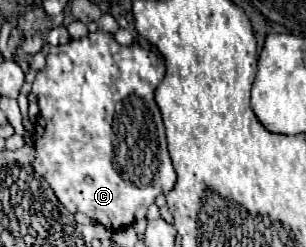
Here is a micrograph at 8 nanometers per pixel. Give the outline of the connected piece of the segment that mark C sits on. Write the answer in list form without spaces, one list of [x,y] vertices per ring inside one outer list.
[[[101,30],[87,34],[85,38],[79,40],[71,40],[63,46],[45,46],[43,54],[47,58],[47,66],[43,70],[37,72],[35,82],[33,82],[33,94],[37,96],[37,104],[39,104],[39,118],[35,122],[35,134],[33,134],[33,146],[35,146],[35,162],[33,162],[33,170],[37,174],[41,174],[47,184],[53,188],[55,196],[59,198],[59,202],[69,210],[69,212],[83,212],[85,216],[89,216],[91,220],[103,224],[107,230],[119,230],[125,226],[135,224],[137,220],[147,216],[147,208],[155,202],[157,194],[163,192],[161,186],[161,162],[165,162],[165,194],[173,188],[175,184],[175,170],[171,166],[171,158],[167,152],[167,142],[165,142],[165,130],[163,130],[163,122],[161,122],[161,114],[159,108],[153,100],[153,92],[159,86],[159,82],[165,76],[165,66],[161,62],[161,58],[151,52],[151,50],[143,50],[139,44],[131,44],[131,46],[121,46],[113,40],[111,34],[105,34]]]

